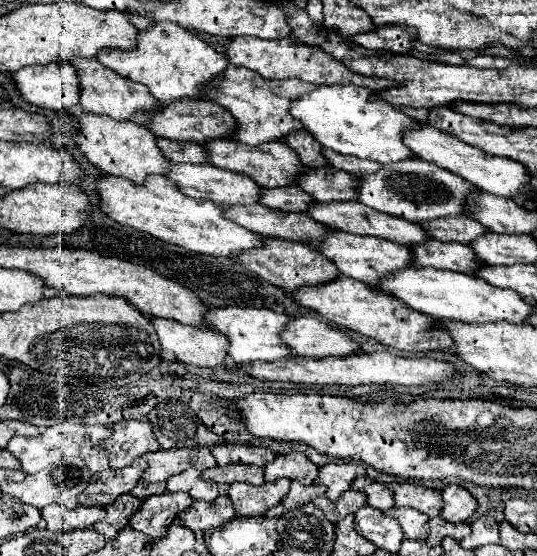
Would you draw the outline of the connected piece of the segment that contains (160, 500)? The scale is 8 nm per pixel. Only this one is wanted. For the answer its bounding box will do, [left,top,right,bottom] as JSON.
[130,493,192,539]

